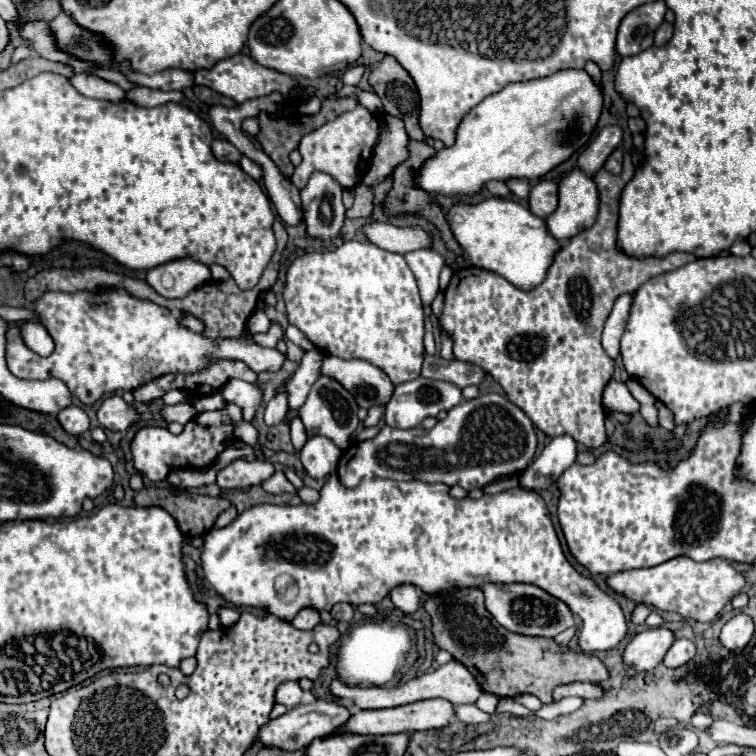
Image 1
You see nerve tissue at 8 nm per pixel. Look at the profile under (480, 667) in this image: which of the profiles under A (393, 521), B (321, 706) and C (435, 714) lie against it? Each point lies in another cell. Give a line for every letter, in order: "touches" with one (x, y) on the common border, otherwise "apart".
A: touches (454, 588)
B: apart
C: apart

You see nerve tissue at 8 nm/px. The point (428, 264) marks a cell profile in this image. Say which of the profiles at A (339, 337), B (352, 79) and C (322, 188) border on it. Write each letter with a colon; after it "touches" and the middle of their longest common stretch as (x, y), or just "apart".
A: touches (415, 278)
B: apart
C: apart

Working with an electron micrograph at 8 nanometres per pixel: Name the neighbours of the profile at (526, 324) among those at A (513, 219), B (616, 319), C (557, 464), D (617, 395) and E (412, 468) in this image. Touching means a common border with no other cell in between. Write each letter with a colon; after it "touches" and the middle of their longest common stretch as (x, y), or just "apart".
A: touches (513, 283)
B: touches (604, 324)
C: touches (568, 435)
D: touches (601, 399)
E: touches (520, 409)

